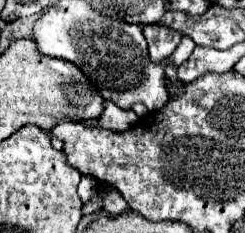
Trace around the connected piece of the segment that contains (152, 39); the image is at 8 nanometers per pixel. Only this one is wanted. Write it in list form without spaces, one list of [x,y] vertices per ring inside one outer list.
[[[145,26],[143,34],[147,40],[149,56],[151,56],[151,60],[155,60],[155,64],[161,64],[165,60],[165,56],[171,56],[181,40],[179,32],[165,28],[165,26]]]

